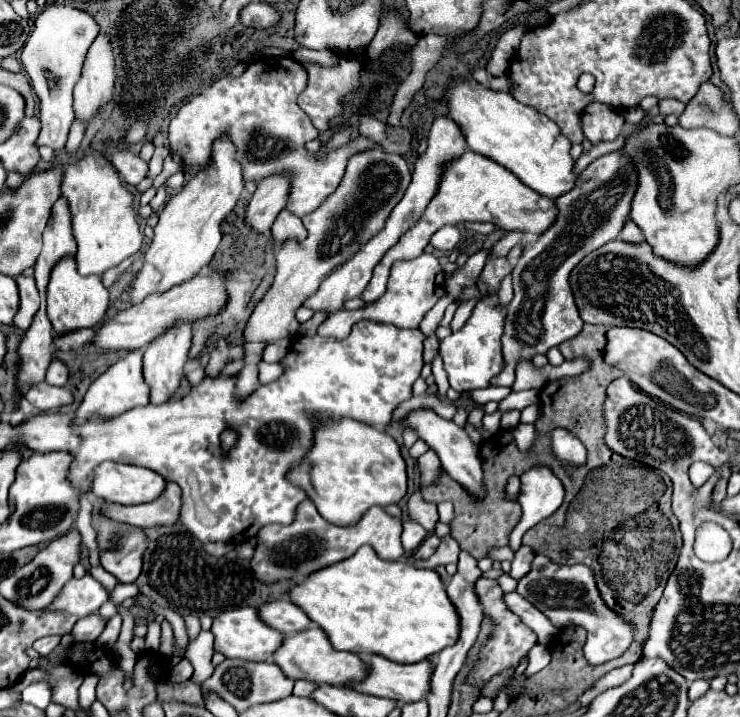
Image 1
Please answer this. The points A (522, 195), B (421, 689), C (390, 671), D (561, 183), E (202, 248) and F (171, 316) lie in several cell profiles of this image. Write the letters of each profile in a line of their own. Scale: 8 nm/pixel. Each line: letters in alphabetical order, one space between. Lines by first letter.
A
B C
D
E
F

